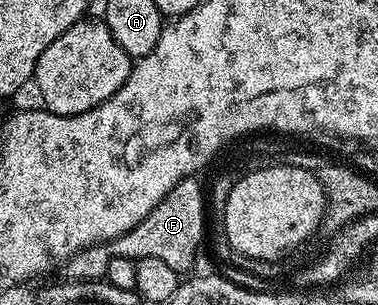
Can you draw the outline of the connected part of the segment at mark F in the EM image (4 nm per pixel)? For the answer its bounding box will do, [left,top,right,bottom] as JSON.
[64,177,207,282]

